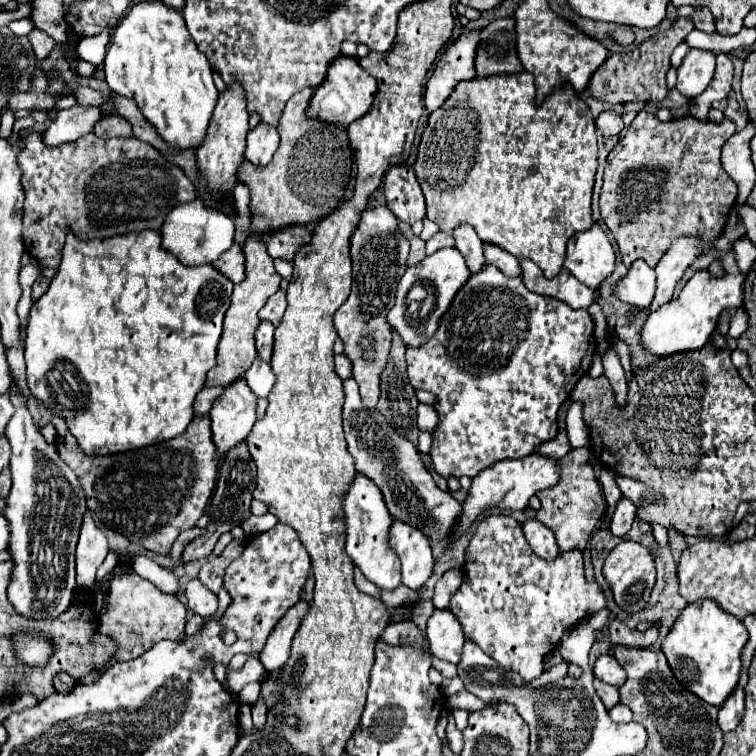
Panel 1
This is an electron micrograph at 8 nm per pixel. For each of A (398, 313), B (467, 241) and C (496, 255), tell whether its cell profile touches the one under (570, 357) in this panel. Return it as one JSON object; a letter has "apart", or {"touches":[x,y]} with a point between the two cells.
{"A":{"touches":[441,316]},"B":{"touches":[480,271]},"C":{"touches":[503,272]}}

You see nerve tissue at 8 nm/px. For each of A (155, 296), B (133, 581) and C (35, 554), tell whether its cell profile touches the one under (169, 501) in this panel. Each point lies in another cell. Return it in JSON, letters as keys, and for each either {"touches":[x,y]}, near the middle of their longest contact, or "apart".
{"A":{"touches":[119,452]},"B":"apart","C":{"touches":[75,473]}}

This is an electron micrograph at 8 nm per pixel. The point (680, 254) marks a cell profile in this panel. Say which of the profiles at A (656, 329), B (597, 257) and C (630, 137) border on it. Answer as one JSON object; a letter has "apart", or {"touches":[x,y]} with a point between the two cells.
{"A":{"touches":[658,307]},"B":"apart","C":{"touches":[676,239]}}

